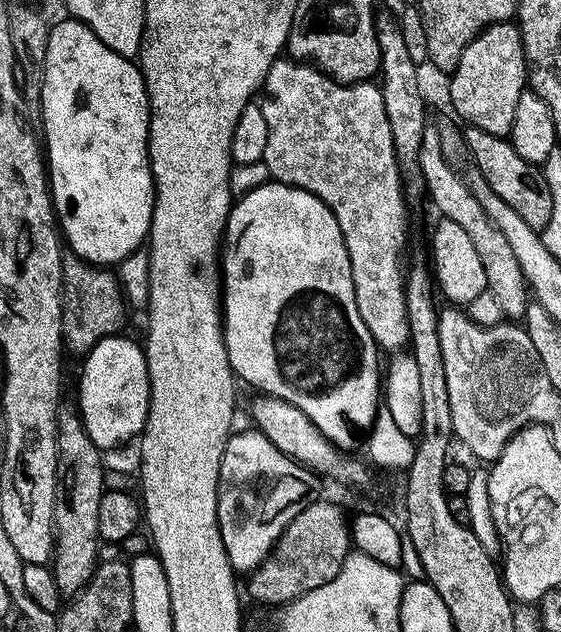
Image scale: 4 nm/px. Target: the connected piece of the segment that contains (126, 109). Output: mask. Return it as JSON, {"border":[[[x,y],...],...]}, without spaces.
{"border":[[[67,21],[55,24],[50,37],[50,53],[46,61],[46,81],[44,82],[44,135],[46,140],[46,166],[52,188],[52,204],[56,206],[56,217],[62,239],[70,248],[75,258],[83,259],[85,263],[96,269],[112,269],[115,263],[124,263],[140,246],[149,242],[152,233],[152,218],[156,208],[156,178],[152,175],[152,159],[148,155],[148,134],[152,128],[152,106],[148,100],[148,87],[144,84],[144,73],[133,60],[114,53],[91,31],[85,23]]]}

